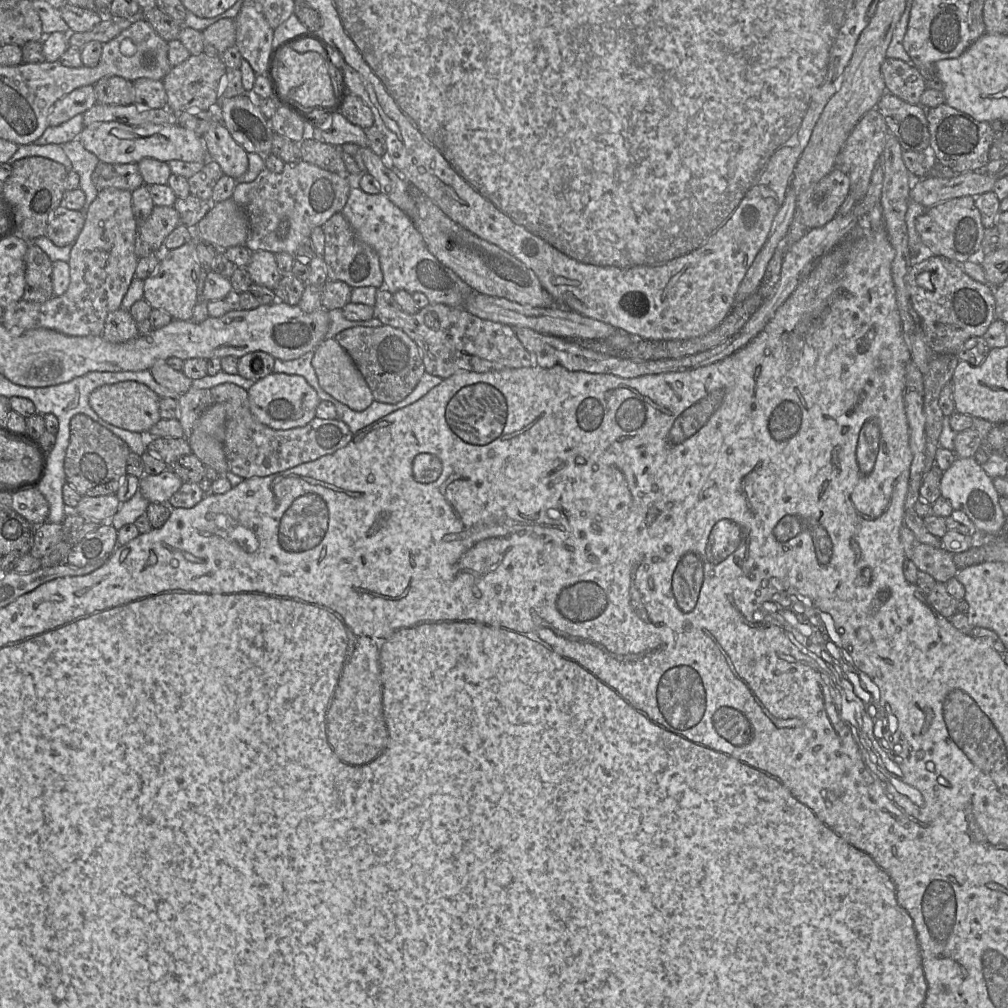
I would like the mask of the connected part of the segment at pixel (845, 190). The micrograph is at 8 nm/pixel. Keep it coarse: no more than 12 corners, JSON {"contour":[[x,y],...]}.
{"contour":[[835,167],[797,196],[808,229],[837,215],[849,177]]}

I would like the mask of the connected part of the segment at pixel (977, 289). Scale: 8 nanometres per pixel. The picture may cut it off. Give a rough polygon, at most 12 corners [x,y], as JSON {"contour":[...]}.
{"contour":[[931,257],[906,275],[926,343],[957,354],[996,319],[993,288]]}

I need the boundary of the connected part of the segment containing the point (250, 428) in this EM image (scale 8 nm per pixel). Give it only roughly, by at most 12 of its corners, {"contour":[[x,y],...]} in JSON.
{"contour":[[233,383],[177,399],[184,439],[201,414],[226,408],[229,472],[265,477],[344,448],[338,419],[275,430]]}

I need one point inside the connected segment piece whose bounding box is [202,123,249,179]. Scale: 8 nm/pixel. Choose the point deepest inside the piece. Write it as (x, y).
(221, 147)

